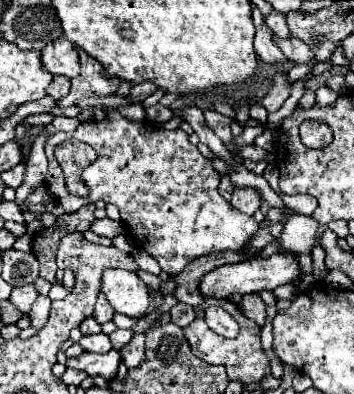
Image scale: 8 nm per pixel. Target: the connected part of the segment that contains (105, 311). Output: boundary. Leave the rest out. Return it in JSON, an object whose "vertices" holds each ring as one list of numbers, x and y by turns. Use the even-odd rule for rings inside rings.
{"vertices":[[99,294,99,296,97,296,97,304,95,304,95,312,93,312,95,320,97,320,99,324,105,324,105,322,109,322,109,320,113,318,113,314,115,314,115,310,111,308,111,304,105,300,103,294]]}

